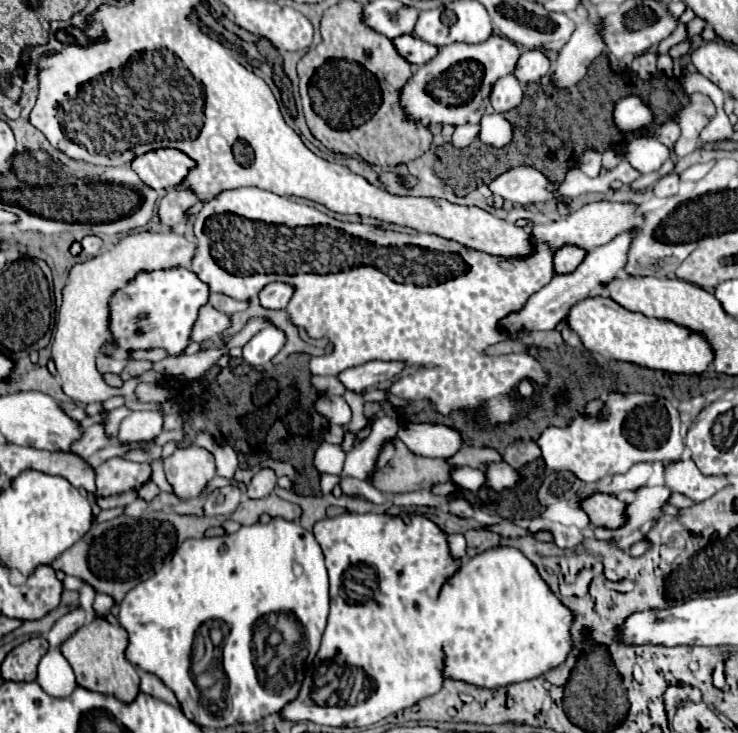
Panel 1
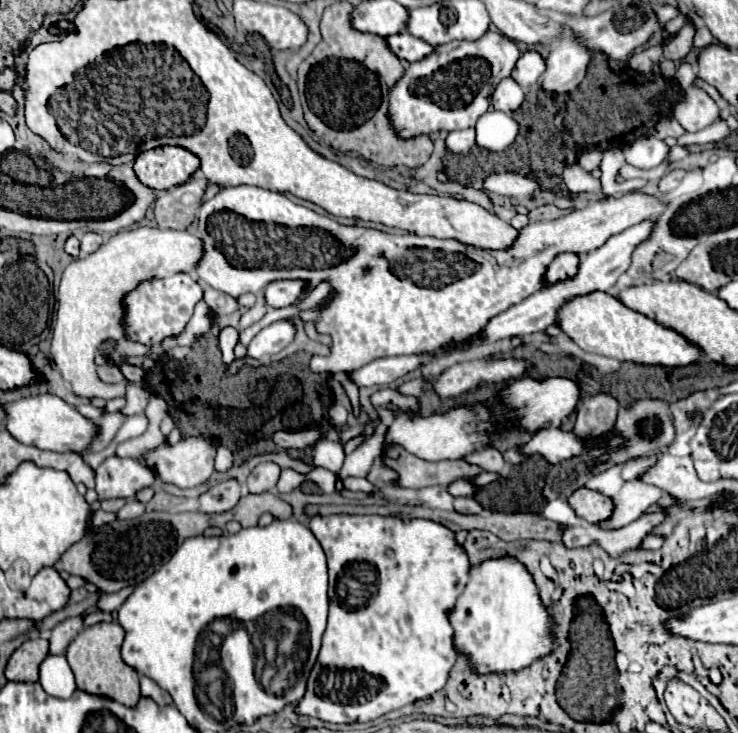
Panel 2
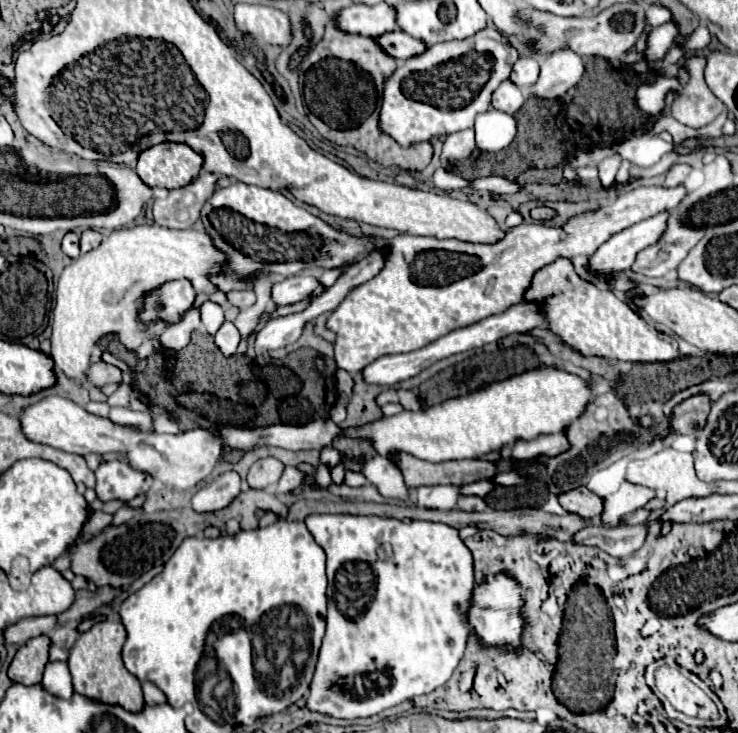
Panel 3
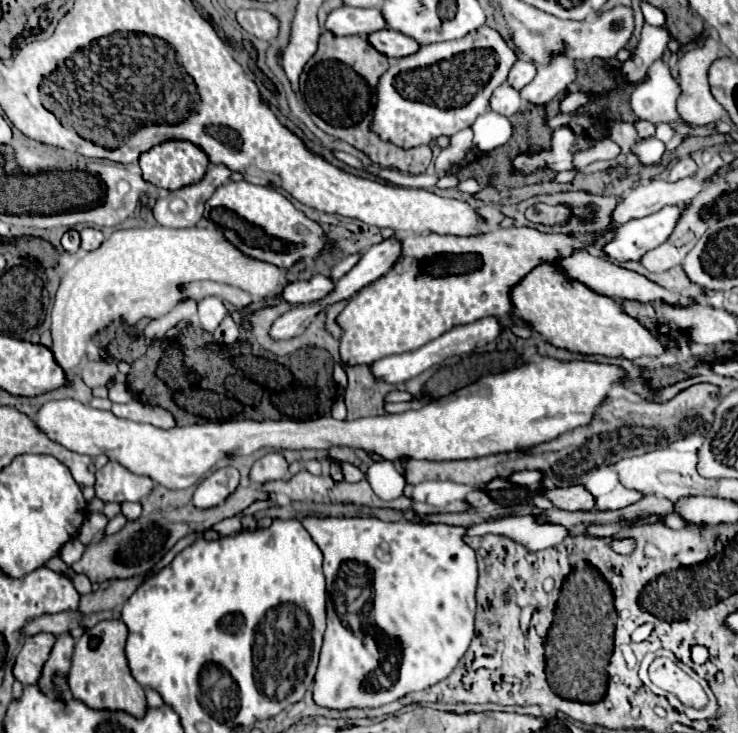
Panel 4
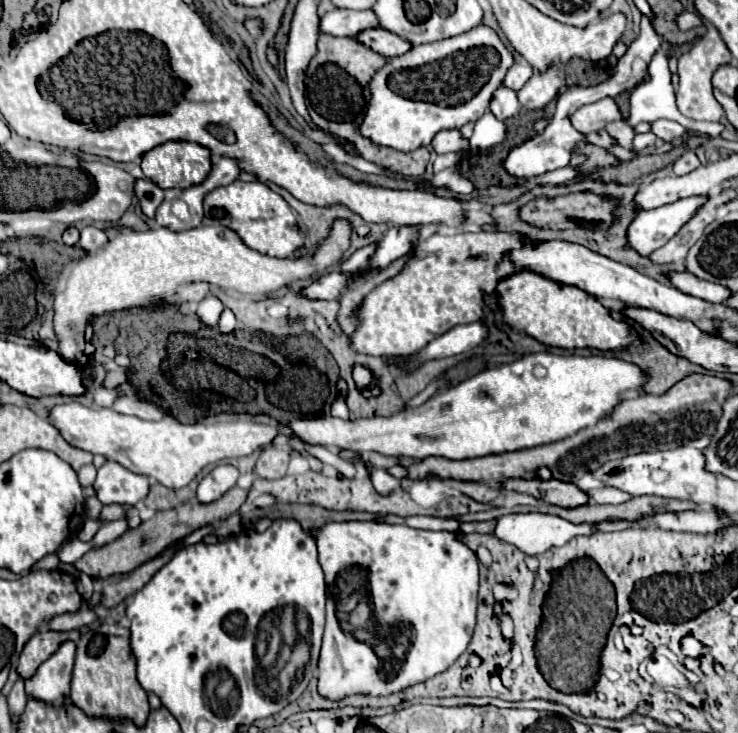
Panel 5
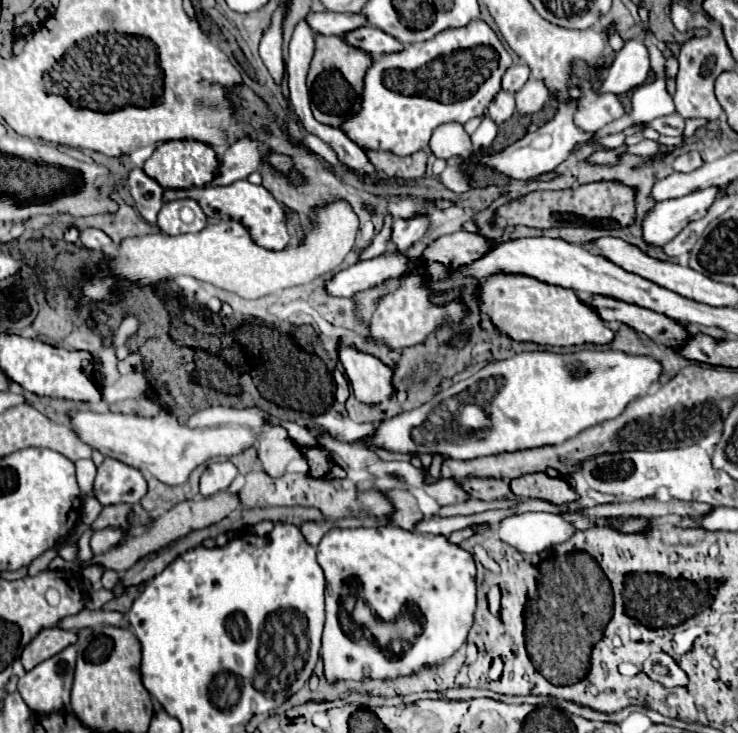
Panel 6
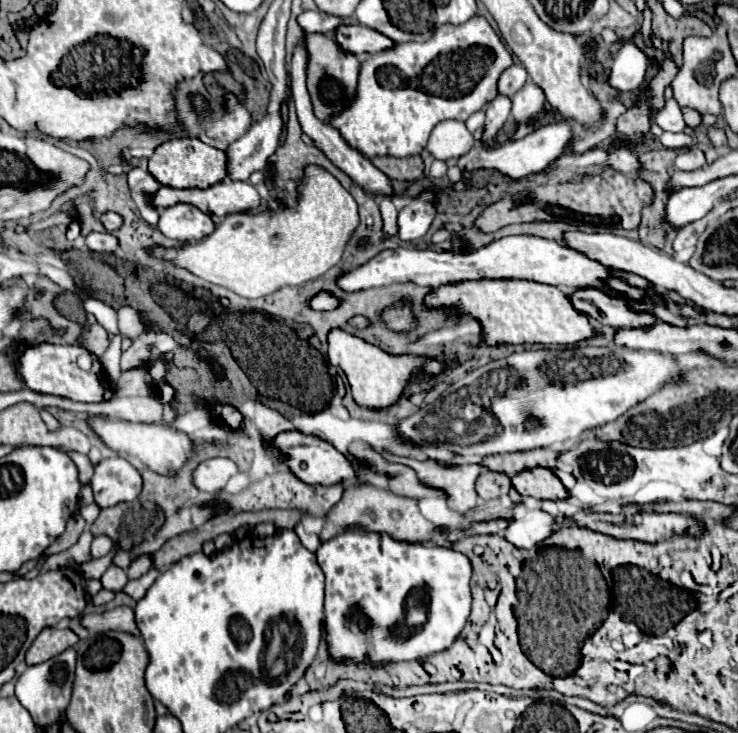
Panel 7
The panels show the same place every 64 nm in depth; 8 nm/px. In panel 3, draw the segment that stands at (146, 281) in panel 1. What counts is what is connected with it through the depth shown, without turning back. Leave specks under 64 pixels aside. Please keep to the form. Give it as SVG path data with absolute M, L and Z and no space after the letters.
M170 280L156 290L142 296L138 324L148 328L156 322L164 322L168 328L182 322L184 314L192 308L196 300L196 290L190 280Z

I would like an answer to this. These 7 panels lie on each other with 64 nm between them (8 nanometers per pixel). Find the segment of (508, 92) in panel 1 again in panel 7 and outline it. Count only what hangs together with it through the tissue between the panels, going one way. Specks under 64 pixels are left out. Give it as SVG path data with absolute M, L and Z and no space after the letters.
M498 94L490 104L488 104L488 110L486 110L486 132L484 132L484 142L492 140L496 136L496 132L502 128L502 124L508 120L510 116L510 110L512 110L512 100L508 96L502 96Z

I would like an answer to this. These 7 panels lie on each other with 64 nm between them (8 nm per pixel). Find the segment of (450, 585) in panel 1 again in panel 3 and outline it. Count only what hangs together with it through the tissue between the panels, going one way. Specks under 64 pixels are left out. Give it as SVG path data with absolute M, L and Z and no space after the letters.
M504 570L496 572L494 576L490 576L474 586L466 618L468 618L470 632L474 632L476 640L484 648L504 648L512 654L520 654L524 650L524 644L522 644L522 632L524 632L524 624L526 624L524 594L526 594L524 586L516 578L508 576Z

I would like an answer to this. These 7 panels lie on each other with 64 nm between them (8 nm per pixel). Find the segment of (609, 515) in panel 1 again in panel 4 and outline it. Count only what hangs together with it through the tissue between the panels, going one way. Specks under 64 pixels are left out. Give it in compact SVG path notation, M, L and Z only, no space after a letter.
M570 486L570 488L554 488L544 490L544 496L550 498L560 510L584 510L590 512L596 508L594 496L584 486Z

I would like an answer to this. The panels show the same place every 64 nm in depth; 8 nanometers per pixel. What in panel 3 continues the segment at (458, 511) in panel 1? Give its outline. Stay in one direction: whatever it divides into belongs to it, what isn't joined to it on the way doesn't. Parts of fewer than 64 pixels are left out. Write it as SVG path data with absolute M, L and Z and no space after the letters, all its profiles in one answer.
M462 496L456 504L458 504L458 508L464 510L464 512L484 512L484 510L486 510L484 500L478 498L478 496Z

